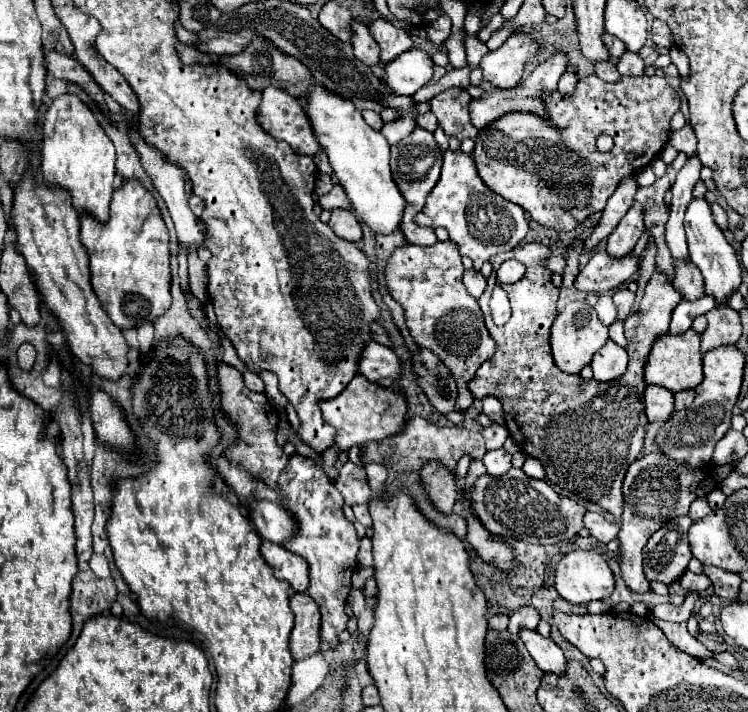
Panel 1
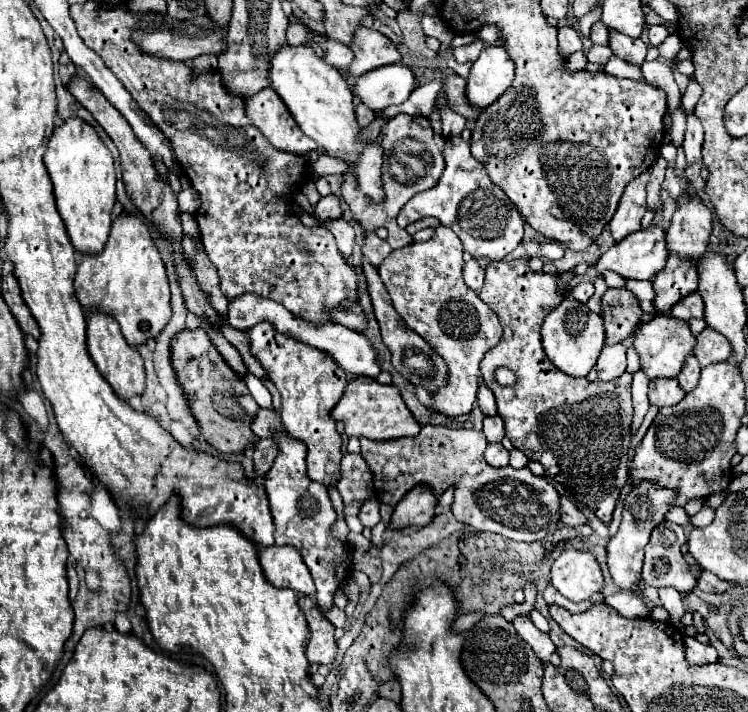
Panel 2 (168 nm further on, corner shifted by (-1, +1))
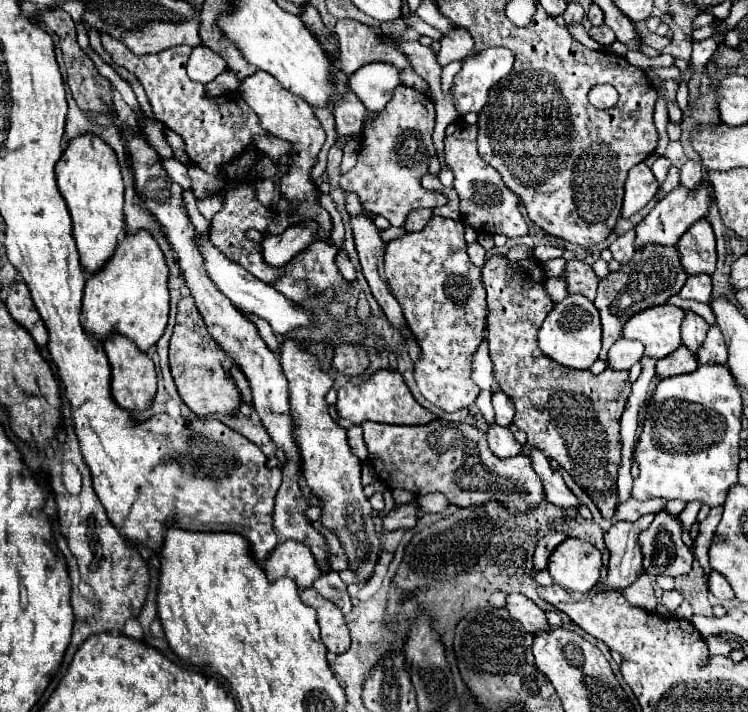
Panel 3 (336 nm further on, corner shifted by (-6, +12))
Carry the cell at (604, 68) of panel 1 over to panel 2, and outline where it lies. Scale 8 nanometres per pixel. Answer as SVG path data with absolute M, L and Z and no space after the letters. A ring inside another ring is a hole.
M593 45L591 47L591 51L589 51L589 55L587 55L587 59L591 61L591 63L599 63L599 65L605 65L607 63L607 59L613 55L613 51L609 49L609 47L601 47L601 45Z

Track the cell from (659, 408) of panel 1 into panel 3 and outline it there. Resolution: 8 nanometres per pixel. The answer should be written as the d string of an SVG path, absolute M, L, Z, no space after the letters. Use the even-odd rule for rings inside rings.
M684 344L680 348L676 348L676 352L672 352L670 356L664 356L658 364L656 364L656 374L658 378L664 376L678 376L678 374L688 374L692 370L696 370L698 366L698 358L694 352L690 352Z

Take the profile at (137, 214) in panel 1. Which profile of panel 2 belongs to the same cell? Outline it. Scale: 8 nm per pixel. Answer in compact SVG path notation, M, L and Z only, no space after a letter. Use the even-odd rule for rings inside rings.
M121 213L113 221L111 235L103 251L77 255L79 265L75 275L75 293L85 313L101 309L103 313L113 315L123 337L131 345L141 345L147 339L157 337L171 319L169 279L149 227L137 215Z

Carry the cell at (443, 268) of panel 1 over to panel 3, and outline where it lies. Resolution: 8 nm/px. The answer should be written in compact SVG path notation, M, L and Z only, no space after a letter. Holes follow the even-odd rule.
M432 216L430 222L424 226L424 230L404 234L402 238L388 242L384 264L386 264L386 282L392 294L396 296L396 300L400 302L408 328L412 330L420 346L420 358L414 364L414 372L418 376L418 388L422 396L434 406L442 408L444 412L456 412L460 408L474 404L480 388L476 388L470 376L472 356L484 338L488 304L486 304L486 292L480 268L474 266L466 254L462 222L444 216Z

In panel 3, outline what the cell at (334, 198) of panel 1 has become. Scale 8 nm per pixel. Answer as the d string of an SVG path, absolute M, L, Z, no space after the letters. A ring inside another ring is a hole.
M304 222L288 228L278 236L266 236L262 242L262 258L268 266L280 268L288 264L296 254L300 254L310 240L314 240L316 224Z

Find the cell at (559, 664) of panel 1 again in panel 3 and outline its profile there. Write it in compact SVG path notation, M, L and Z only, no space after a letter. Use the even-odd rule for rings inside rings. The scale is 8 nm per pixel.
M508 594L506 596L506 606L504 606L514 620L518 620L528 632L536 630L550 630L546 614L524 594Z

